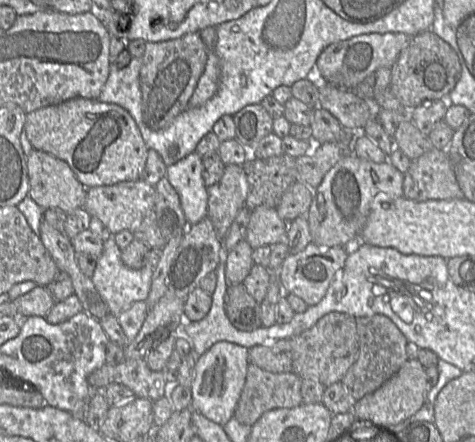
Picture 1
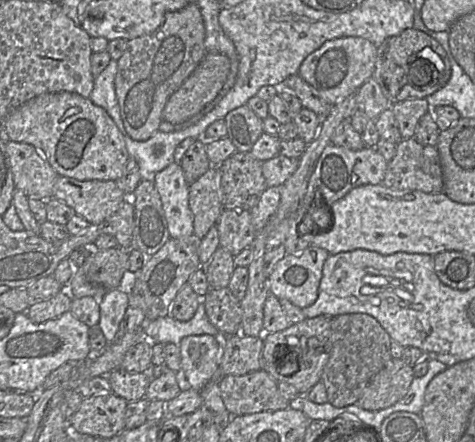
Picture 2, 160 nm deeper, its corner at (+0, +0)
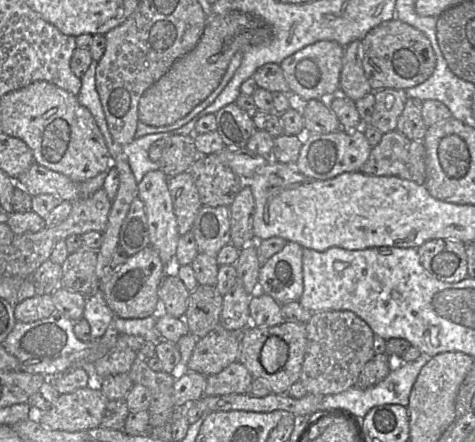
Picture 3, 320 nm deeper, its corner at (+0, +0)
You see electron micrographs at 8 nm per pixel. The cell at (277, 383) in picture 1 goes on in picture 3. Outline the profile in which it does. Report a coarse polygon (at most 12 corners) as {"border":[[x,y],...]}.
{"border":[[240,362],[207,376],[205,396],[247,394],[254,378]]}

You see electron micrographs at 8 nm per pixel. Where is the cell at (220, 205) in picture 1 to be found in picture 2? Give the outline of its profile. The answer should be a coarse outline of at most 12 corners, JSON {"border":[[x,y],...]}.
{"border":[[221,172],[189,184],[193,234],[201,239],[224,210]]}

